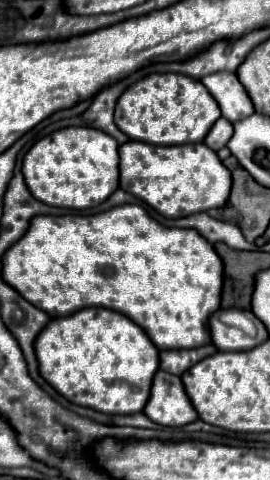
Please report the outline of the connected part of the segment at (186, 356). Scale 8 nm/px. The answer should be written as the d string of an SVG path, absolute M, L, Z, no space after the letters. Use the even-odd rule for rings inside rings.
M205 345L205 347L197 347L197 349L183 349L183 351L161 351L159 369L173 373L173 375L181 375L183 371L193 367L201 359L211 357L215 353L217 353L215 345Z

